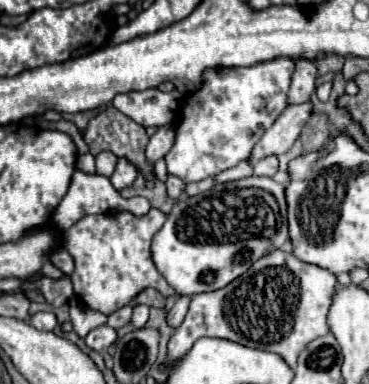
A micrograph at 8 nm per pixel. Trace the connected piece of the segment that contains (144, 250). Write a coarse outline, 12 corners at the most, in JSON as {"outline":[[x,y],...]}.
{"outline":[[92,214],[64,232],[74,294],[112,314],[174,290],[150,256],[166,214]]}

